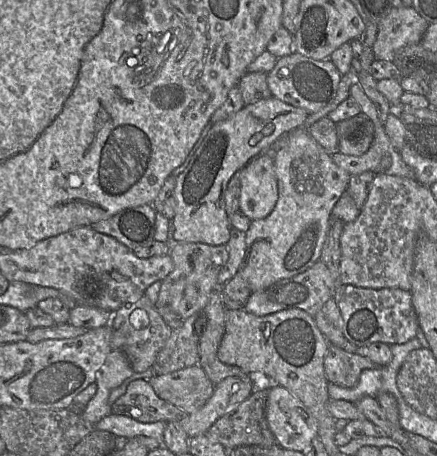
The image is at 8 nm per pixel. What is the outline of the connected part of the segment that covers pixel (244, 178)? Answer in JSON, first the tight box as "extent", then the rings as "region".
{"extent":[239,153,278,221],"region":[[[261,153],[239,172],[239,208],[251,221],[267,217],[278,200],[272,153]]]}

